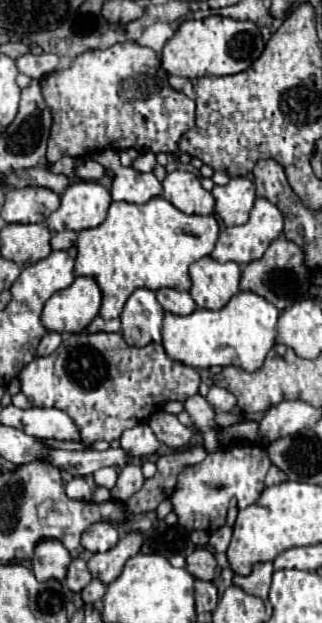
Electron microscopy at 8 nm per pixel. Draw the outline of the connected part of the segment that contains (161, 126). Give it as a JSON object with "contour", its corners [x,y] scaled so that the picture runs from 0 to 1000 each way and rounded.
{"contour":[[[391,66],[335,79],[292,79],[242,88],[211,111],[168,114],[130,130],[130,149],[161,178],[161,210],[149,223],[149,258],[174,262],[186,252],[261,252],[298,239],[422,239],[429,246],[534,246],[553,223],[602,204],[602,162],[565,146],[540,146],[522,133],[522,117],[503,111],[497,95],[460,75]]]}

